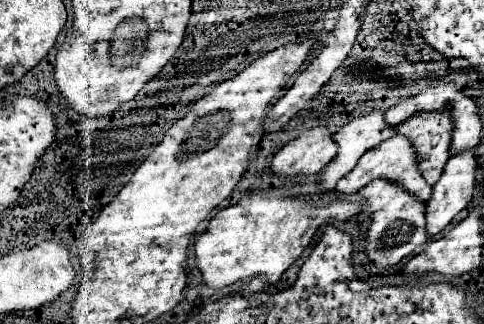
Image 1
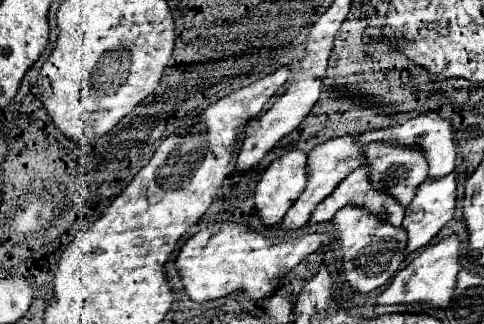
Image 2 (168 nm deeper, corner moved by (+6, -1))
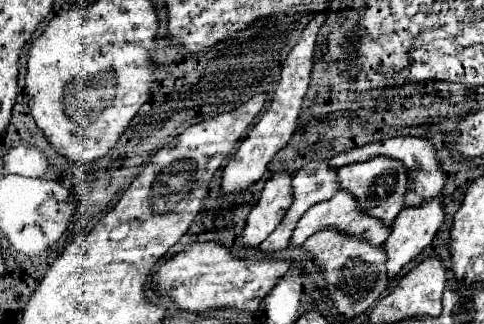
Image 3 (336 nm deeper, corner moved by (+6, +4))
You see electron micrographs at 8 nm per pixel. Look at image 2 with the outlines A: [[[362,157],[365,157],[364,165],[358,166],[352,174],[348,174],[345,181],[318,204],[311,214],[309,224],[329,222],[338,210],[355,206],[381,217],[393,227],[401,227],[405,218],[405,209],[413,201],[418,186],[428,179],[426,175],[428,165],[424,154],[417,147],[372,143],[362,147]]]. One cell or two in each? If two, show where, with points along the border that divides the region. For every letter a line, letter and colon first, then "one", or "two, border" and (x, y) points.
A: two, border (365, 164), (365, 176), (370, 186), (379, 192), (391, 196), (402, 207), (406, 208)

